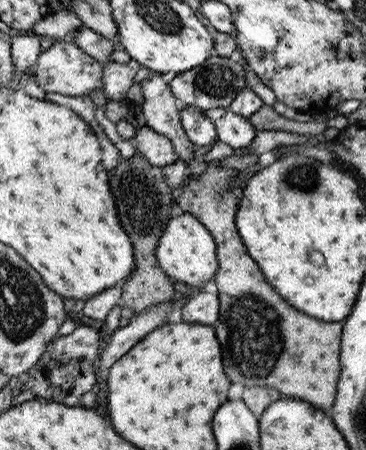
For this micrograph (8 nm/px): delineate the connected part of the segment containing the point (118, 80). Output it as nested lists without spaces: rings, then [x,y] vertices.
[[[130,59],[127,63],[116,63],[110,61],[102,65],[101,89],[107,101],[118,101],[122,99],[126,91],[132,85],[132,78],[136,75],[140,64]]]

